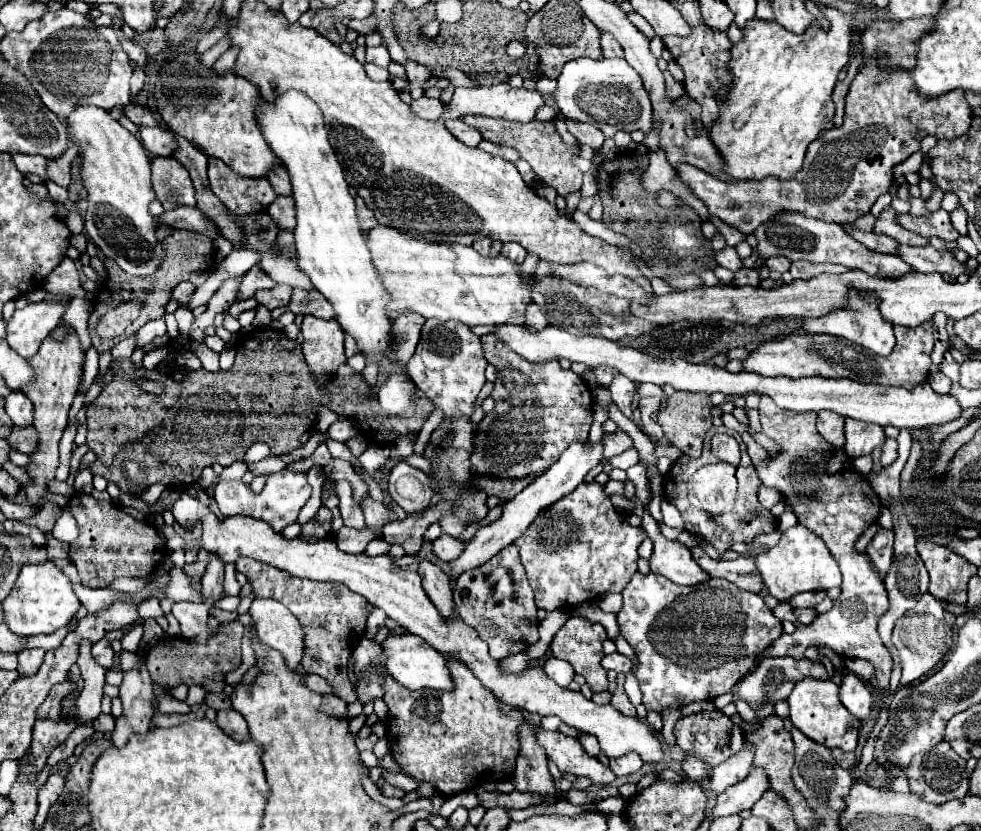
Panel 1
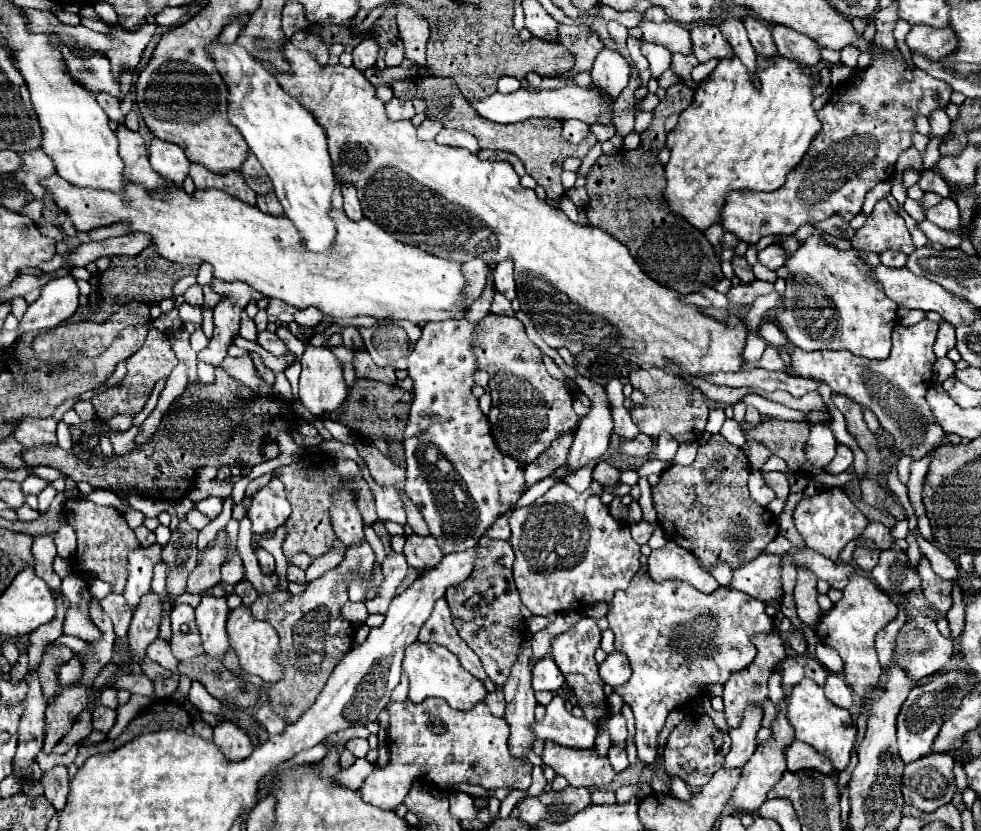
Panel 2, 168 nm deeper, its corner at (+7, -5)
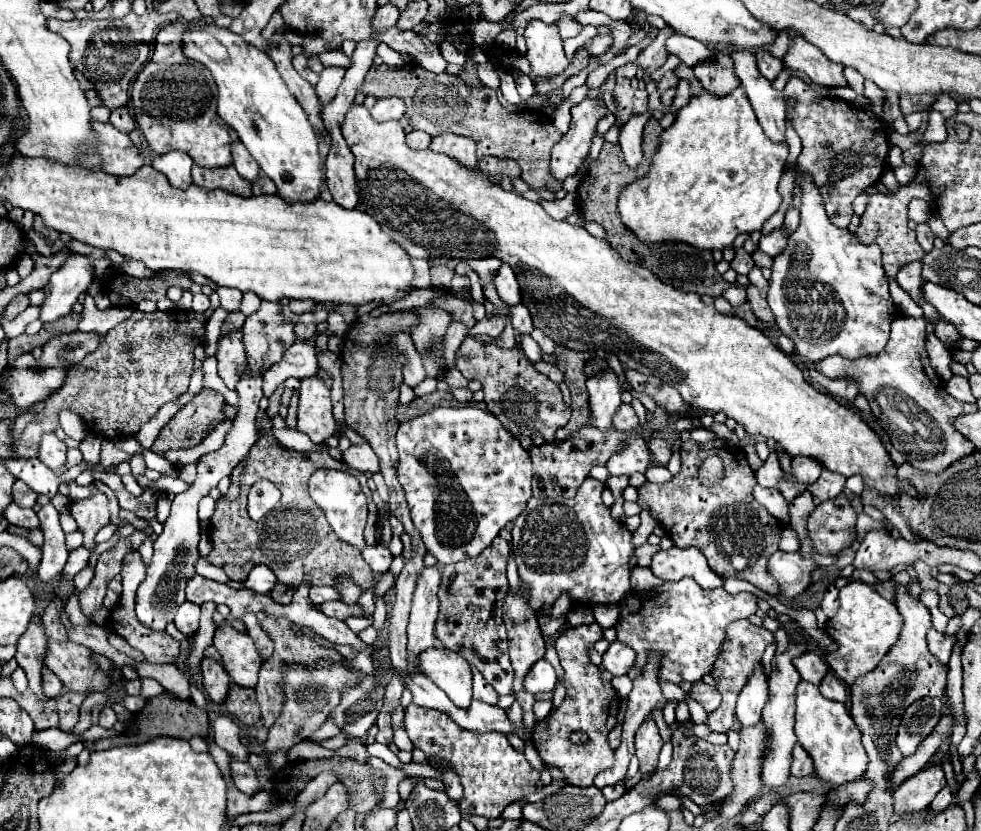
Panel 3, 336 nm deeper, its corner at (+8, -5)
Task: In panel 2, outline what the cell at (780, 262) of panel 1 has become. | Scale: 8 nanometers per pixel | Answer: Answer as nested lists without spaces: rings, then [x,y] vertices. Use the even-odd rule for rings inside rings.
[[[768,245],[764,251],[758,253],[758,261],[764,267],[776,271],[778,267],[782,267],[786,263],[786,253],[782,253],[782,249],[778,245]]]

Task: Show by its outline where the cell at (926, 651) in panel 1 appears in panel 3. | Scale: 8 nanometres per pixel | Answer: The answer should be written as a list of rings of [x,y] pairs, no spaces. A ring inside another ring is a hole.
[[[935,629],[929,631],[927,635],[927,643],[929,643],[929,651],[941,661],[941,663],[949,663],[953,645],[955,645],[955,635],[941,635]]]

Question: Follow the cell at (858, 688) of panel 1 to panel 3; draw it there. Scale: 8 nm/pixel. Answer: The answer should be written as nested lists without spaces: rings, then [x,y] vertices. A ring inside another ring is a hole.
[[[827,673],[819,685],[819,691],[825,699],[831,699],[831,701],[845,701],[847,697],[847,689],[845,689],[845,683],[835,677],[833,673]]]

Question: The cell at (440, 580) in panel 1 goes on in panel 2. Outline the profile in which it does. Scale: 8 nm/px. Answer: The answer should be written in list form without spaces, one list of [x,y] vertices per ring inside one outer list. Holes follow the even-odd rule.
[[[438,599],[434,605],[434,611],[430,615],[430,619],[422,625],[418,641],[424,643],[436,643],[442,645],[446,649],[450,649],[462,663],[462,667],[466,671],[470,671],[474,677],[486,681],[486,689],[494,691],[496,685],[490,683],[490,679],[486,677],[480,659],[476,657],[476,653],[458,637],[458,631],[452,625],[452,617],[450,617],[450,609],[446,605],[446,599]]]

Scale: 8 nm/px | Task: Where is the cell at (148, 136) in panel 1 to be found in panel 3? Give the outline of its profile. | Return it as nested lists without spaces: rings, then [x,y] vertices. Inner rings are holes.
[[[173,151],[167,155],[157,155],[153,159],[153,169],[167,175],[169,183],[177,189],[187,189],[189,185],[193,185],[191,167],[193,167],[193,159],[179,151]]]

